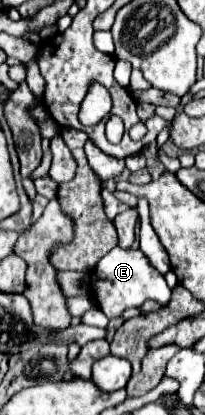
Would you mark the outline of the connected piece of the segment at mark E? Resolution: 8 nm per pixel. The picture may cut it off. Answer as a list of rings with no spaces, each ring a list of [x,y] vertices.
[[[119,246],[110,250],[102,260],[98,260],[98,264],[90,274],[90,286],[92,286],[94,302],[98,302],[98,308],[108,318],[118,318],[126,308],[142,306],[144,300],[148,298],[158,300],[164,306],[172,294],[164,276],[150,266],[150,262],[146,260],[146,256],[140,249],[122,249]]]

